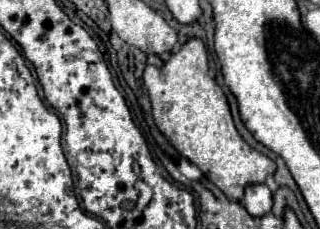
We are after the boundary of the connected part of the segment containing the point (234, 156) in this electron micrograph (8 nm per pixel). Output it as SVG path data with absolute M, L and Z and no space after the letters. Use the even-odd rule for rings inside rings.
M201 39L187 41L161 69L149 65L143 73L143 83L149 91L157 129L169 139L173 149L195 163L205 177L227 195L227 199L241 201L249 183L265 183L265 177L275 173L275 161L251 149L237 133L229 101L223 89L209 77L207 49ZM161 99L169 99L171 103L167 113L161 113Z

